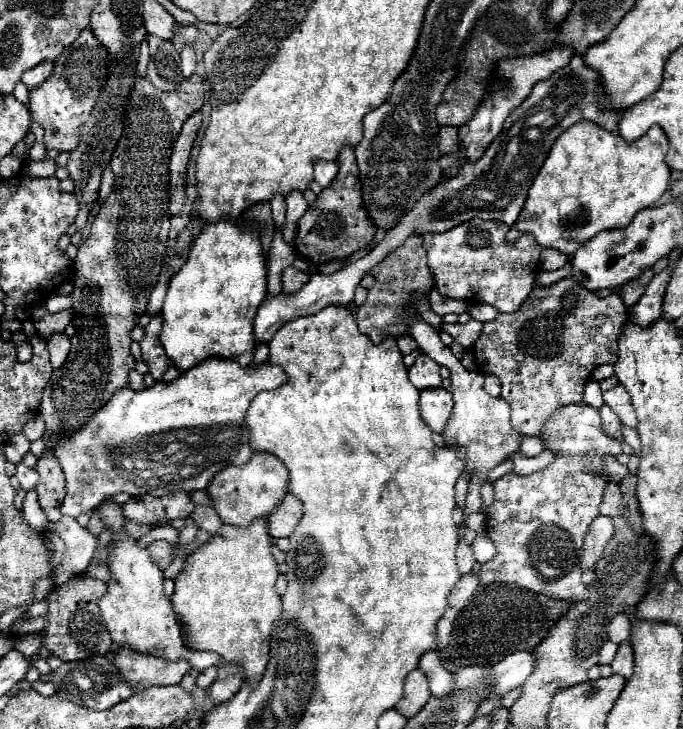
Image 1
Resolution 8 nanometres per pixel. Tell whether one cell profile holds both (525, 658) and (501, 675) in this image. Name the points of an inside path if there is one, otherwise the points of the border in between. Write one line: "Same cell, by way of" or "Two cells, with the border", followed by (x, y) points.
Same cell, by way of (515, 663)

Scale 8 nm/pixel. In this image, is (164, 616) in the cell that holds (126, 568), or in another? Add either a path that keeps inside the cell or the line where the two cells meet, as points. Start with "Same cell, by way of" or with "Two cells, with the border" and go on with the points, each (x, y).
Same cell, by way of (147, 611)

